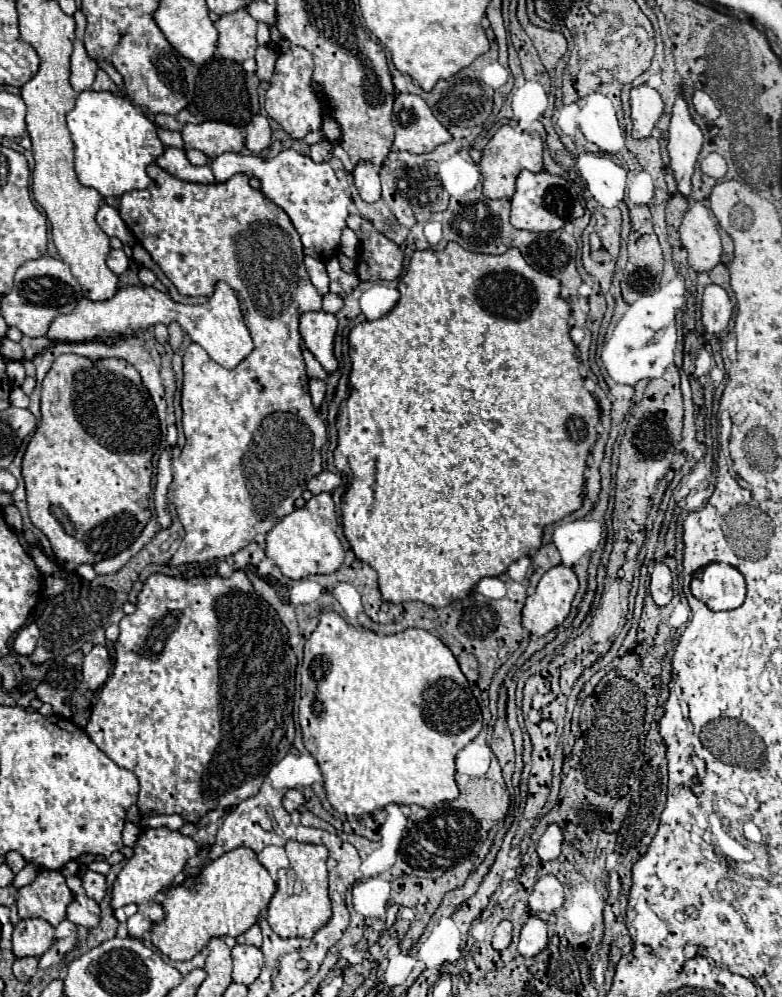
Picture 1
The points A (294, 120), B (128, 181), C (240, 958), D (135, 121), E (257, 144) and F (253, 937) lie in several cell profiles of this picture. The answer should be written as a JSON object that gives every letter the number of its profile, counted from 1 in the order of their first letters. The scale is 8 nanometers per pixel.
{"A":1,"B":2,"C":3,"D":2,"E":4,"F":5}

